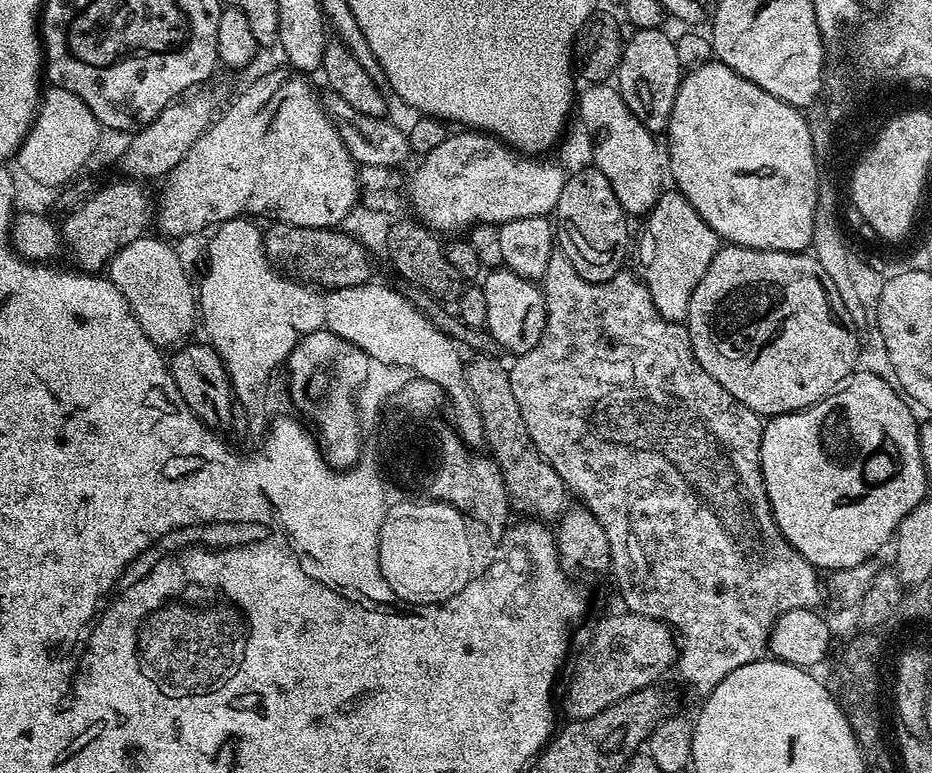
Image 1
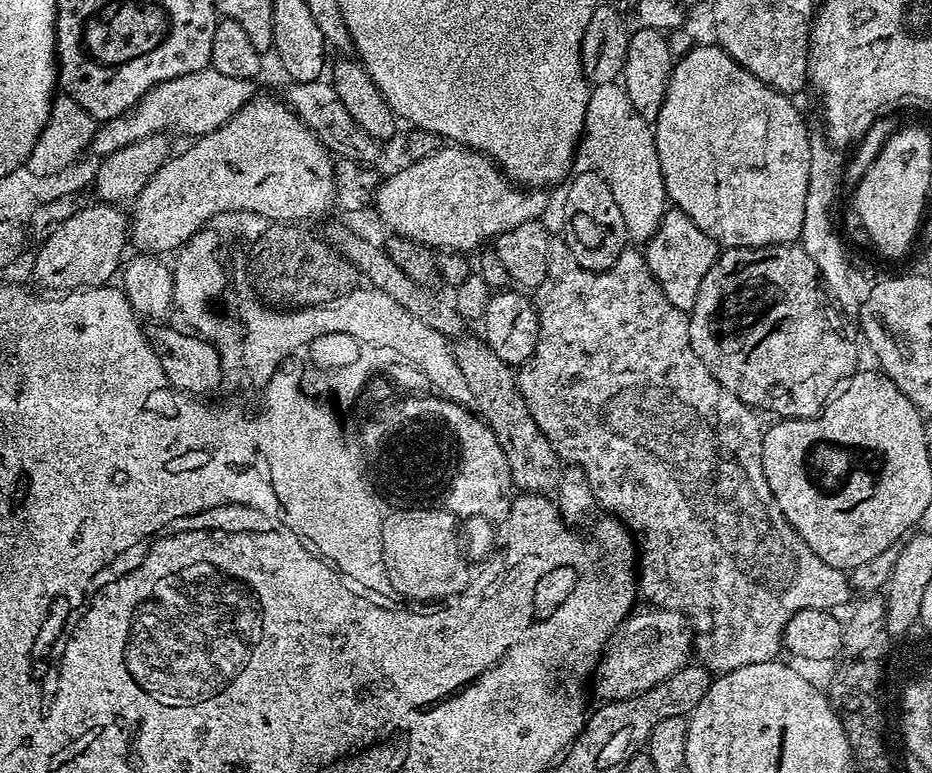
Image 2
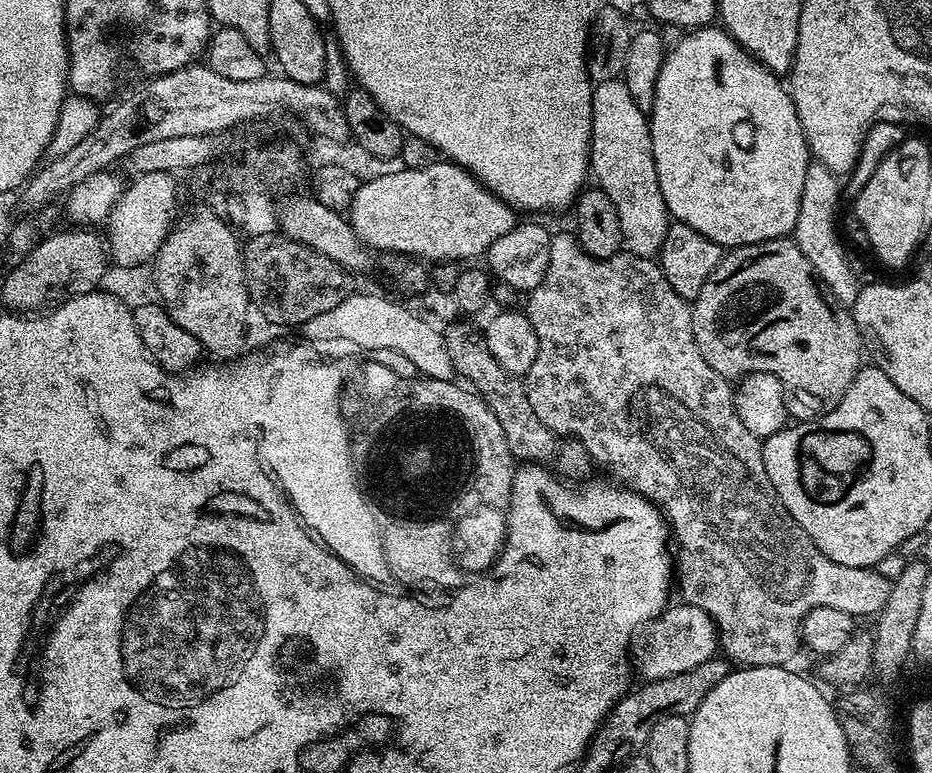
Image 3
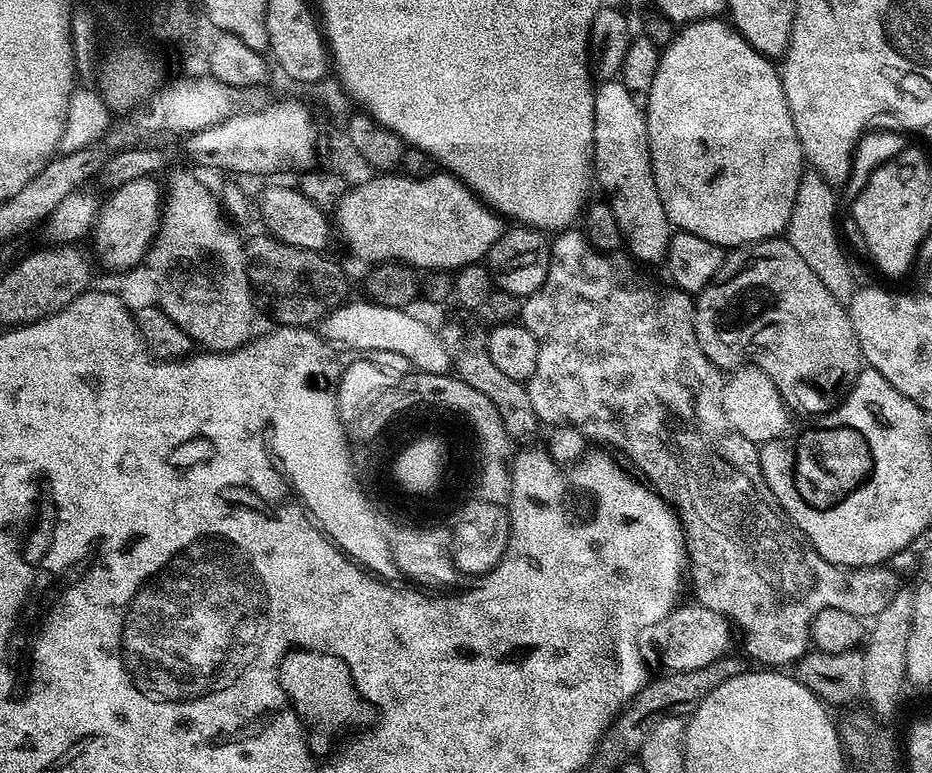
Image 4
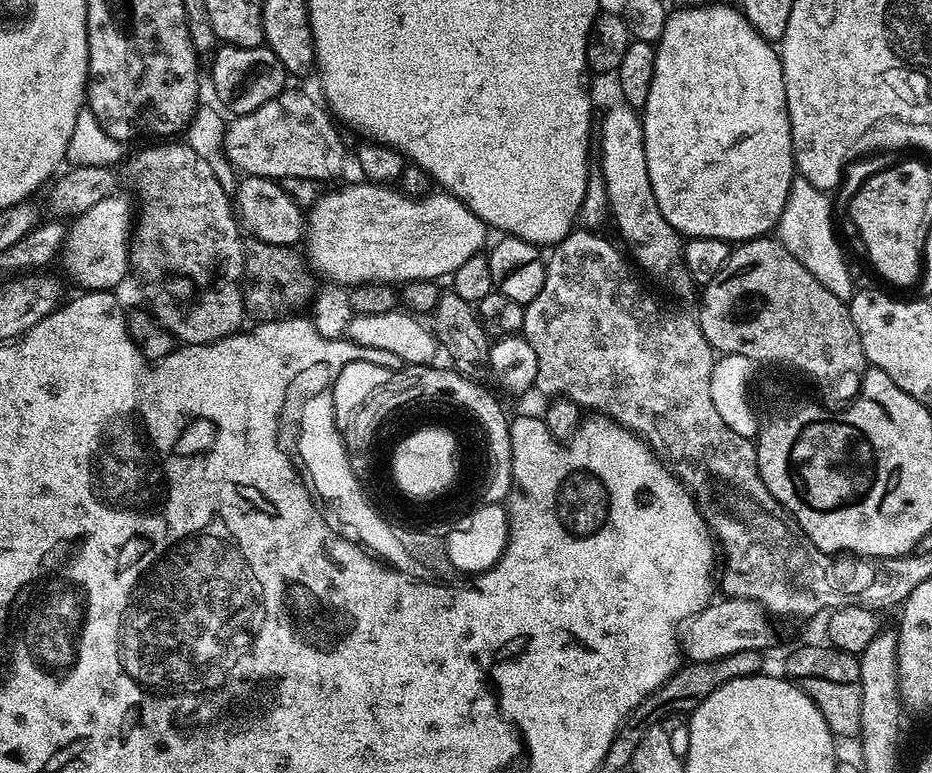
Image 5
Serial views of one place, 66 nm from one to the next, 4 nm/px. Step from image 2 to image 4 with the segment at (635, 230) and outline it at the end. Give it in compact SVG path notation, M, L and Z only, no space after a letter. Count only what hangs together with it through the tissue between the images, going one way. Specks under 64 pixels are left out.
M619 79L603 81L594 98L594 180L604 187L606 202L611 206L623 247L641 265L656 264L668 254L673 226L658 198L648 141L648 118L641 101Z

